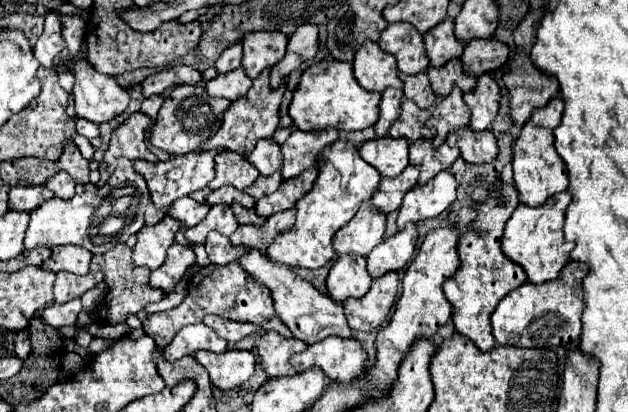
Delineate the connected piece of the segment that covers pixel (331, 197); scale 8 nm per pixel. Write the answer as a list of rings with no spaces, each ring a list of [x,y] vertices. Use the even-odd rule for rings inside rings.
[[[339,139],[333,145],[329,145],[321,153],[317,169],[319,173],[317,173],[317,181],[313,183],[313,189],[305,197],[301,197],[295,205],[295,211],[297,211],[295,227],[285,231],[281,237],[277,237],[277,241],[273,241],[267,247],[267,257],[275,263],[285,263],[289,267],[299,265],[305,269],[319,269],[325,263],[329,263],[335,257],[331,239],[337,233],[337,229],[347,225],[353,219],[353,215],[359,211],[361,203],[369,201],[373,193],[379,189],[381,175],[377,173],[377,169],[373,169],[369,163],[361,159],[359,151],[349,141]],[[343,149],[349,153],[355,153],[355,169],[351,175],[341,175],[341,171],[327,157],[331,151],[343,151]]]

